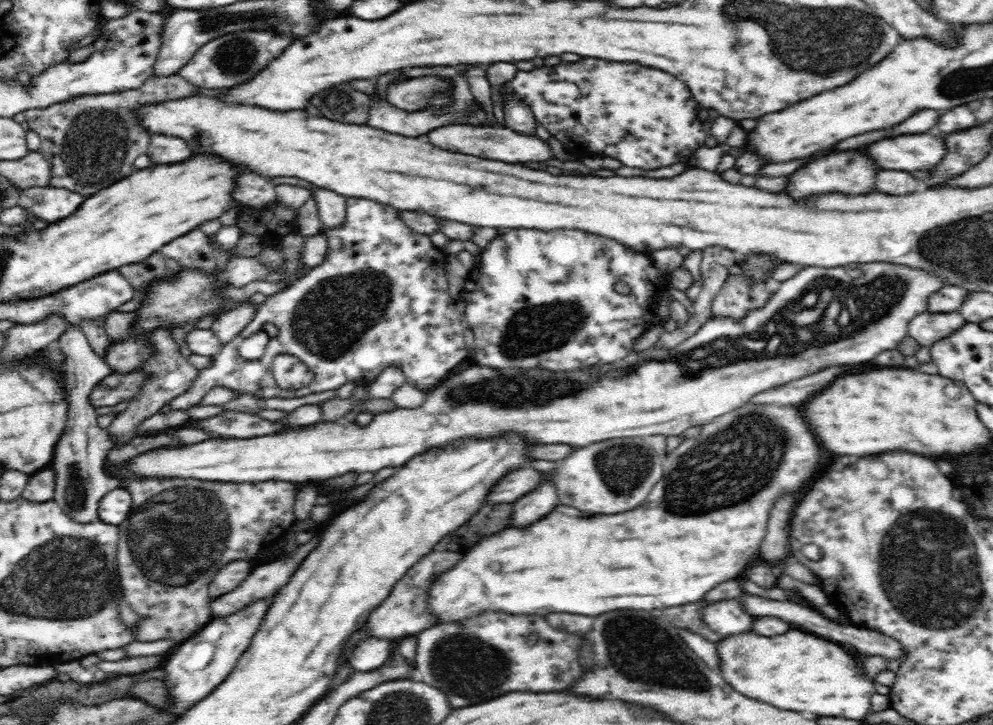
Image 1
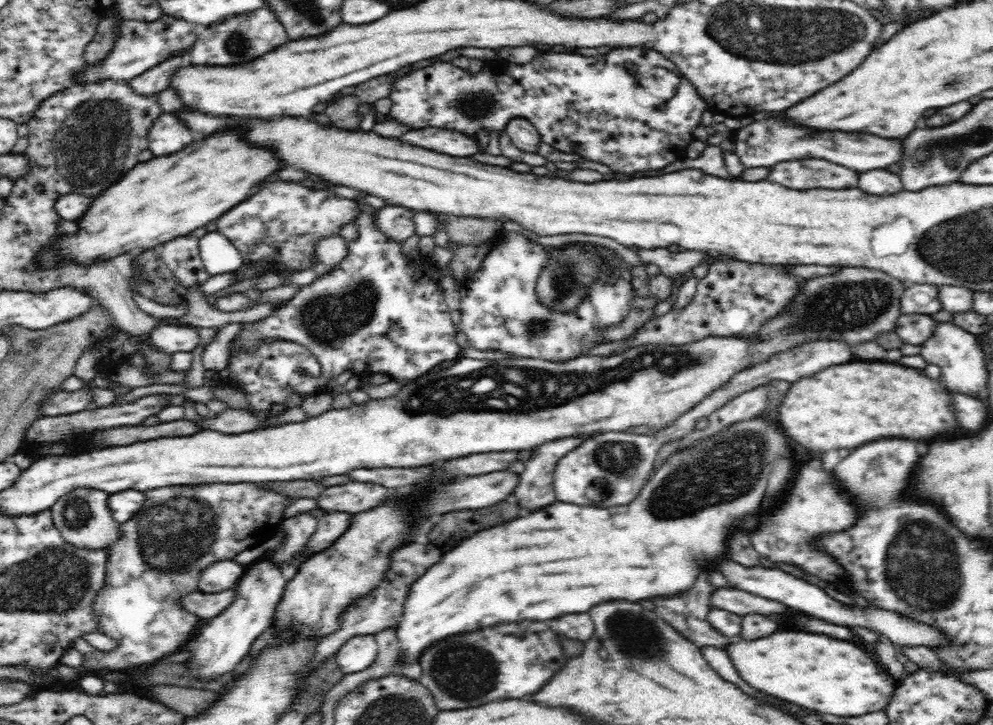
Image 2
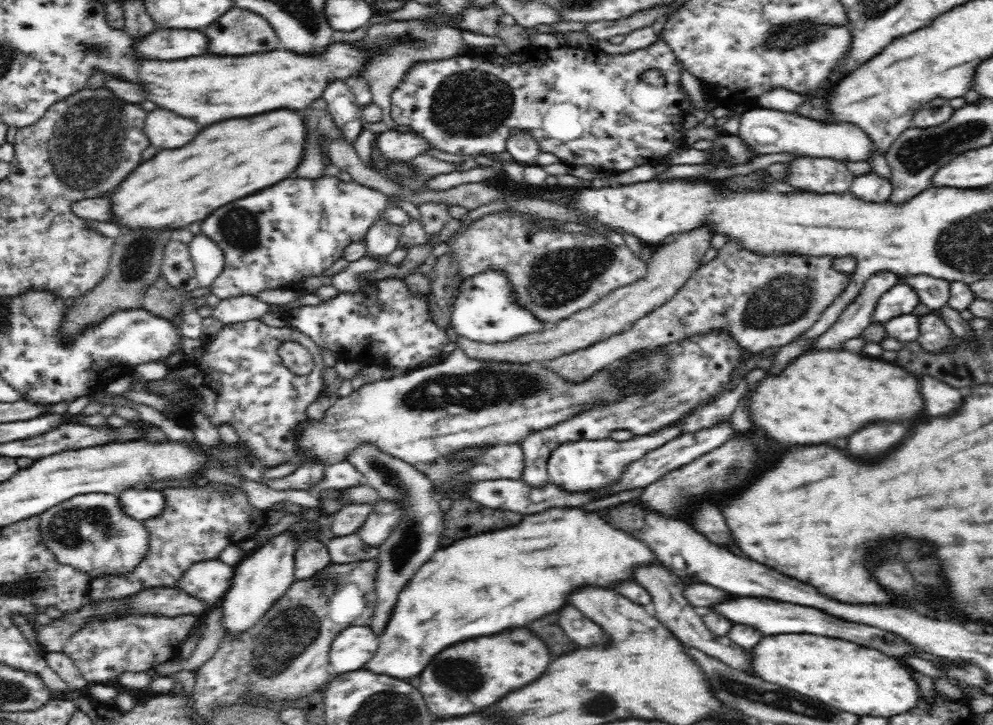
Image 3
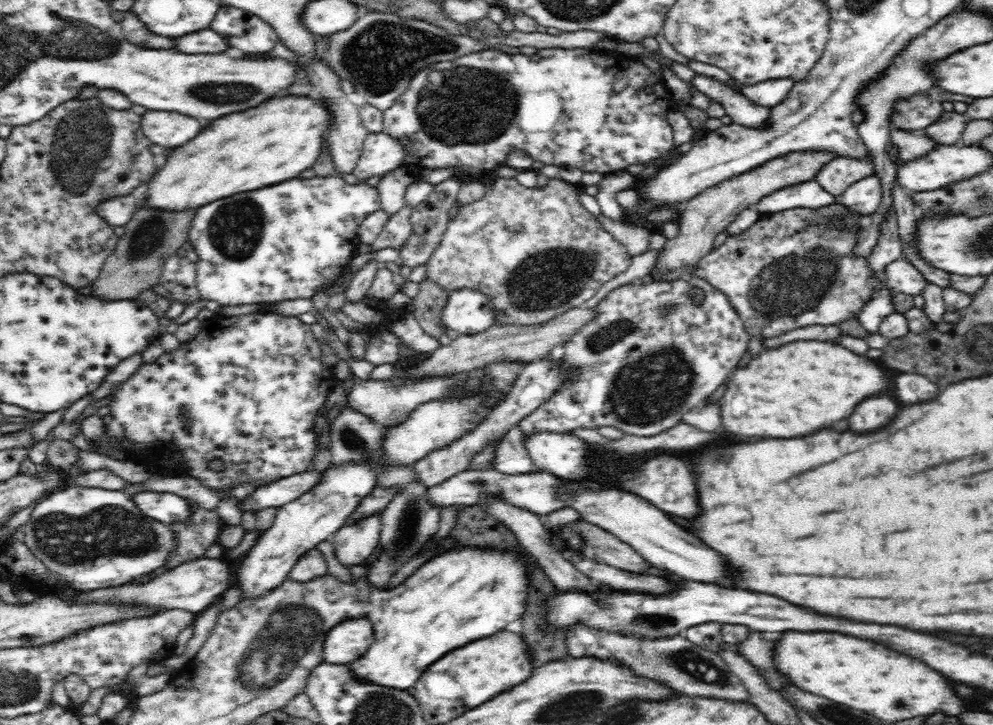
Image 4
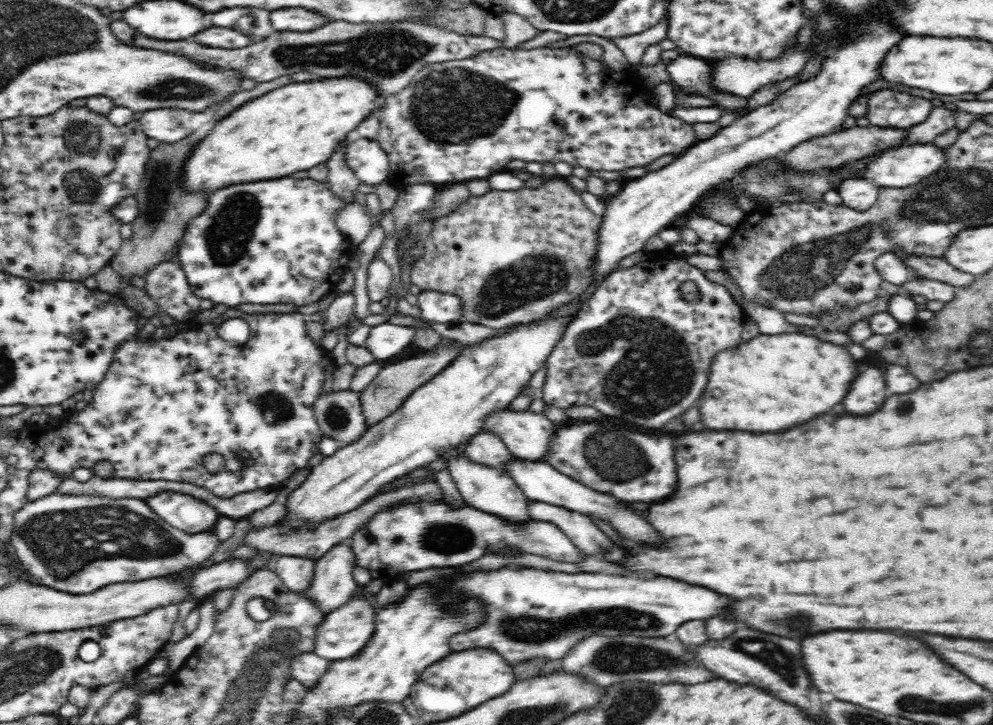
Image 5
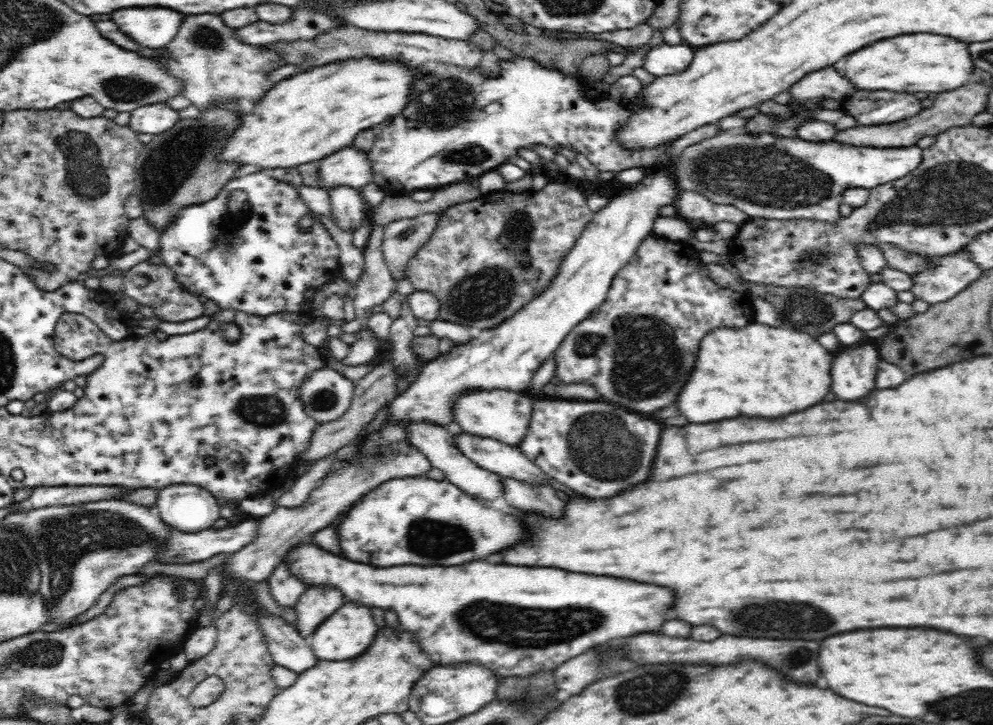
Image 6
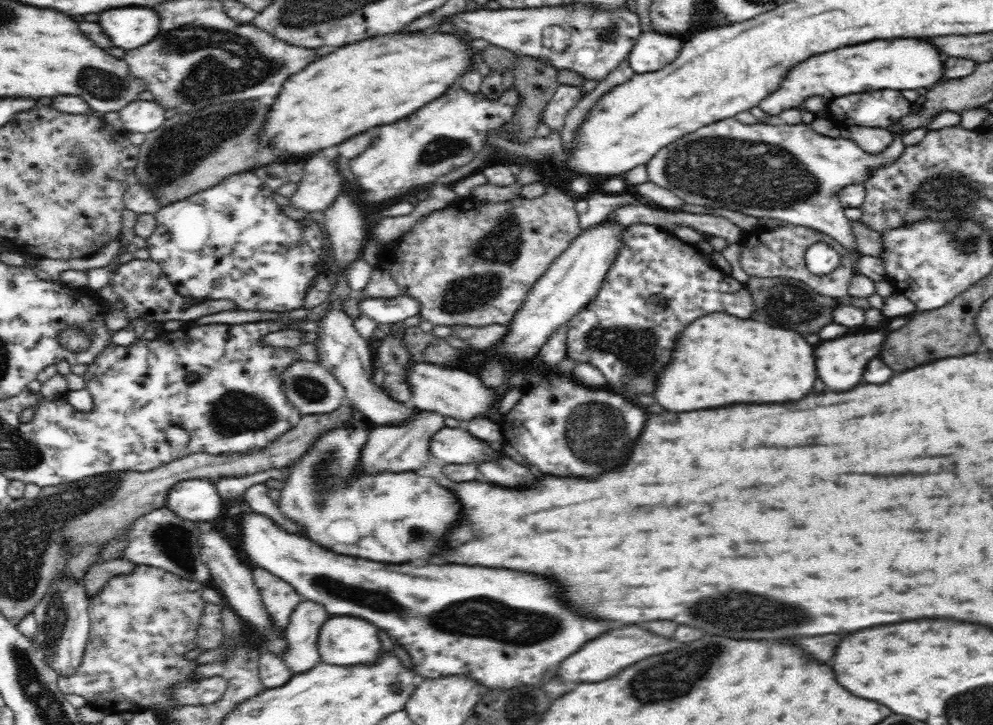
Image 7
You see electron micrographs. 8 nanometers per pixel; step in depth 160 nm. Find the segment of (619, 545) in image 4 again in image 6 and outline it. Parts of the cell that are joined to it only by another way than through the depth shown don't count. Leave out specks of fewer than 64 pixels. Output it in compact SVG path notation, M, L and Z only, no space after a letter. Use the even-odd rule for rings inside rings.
M502 478L505 486L504 500L518 512L534 512L544 518L558 520L564 516L564 500L558 498L548 485L536 487L512 478Z

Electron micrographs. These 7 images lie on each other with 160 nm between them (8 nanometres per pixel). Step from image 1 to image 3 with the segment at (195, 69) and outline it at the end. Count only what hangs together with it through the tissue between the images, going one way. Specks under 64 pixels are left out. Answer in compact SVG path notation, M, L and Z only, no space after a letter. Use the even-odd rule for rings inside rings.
M236 8L232 12L226 12L224 16L218 18L218 22L210 24L208 28L202 30L208 36L208 52L218 54L218 56L244 56L244 54L254 54L254 52L268 52L281 48L281 42L273 29L273 26L254 12Z

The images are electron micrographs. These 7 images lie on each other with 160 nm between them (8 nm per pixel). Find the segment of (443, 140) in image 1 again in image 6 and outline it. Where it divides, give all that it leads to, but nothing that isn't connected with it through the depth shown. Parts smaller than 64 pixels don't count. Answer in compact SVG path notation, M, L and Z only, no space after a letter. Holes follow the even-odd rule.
M352 144L318 162L322 189L348 185L362 190L374 183L368 150Z

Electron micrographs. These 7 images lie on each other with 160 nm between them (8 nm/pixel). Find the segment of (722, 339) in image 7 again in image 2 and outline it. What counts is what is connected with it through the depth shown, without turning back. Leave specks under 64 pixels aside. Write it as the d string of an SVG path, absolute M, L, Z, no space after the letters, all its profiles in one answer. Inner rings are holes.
M850 362L830 366L818 376L802 378L794 382L780 404L780 422L786 434L810 448L810 450L840 450L840 448L858 448L862 444L880 440L880 438L910 438L910 440L930 440L936 436L956 434L958 424L954 416L954 406L950 392L938 380L916 372L914 368L896 366L896 364L878 364L878 362Z

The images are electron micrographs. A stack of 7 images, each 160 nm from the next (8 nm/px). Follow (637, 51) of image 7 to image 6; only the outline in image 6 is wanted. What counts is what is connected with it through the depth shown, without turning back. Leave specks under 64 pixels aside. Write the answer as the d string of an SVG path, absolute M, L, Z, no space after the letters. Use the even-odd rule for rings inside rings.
M684 44L650 47L643 68L654 76L674 75L685 71L694 56L694 48Z

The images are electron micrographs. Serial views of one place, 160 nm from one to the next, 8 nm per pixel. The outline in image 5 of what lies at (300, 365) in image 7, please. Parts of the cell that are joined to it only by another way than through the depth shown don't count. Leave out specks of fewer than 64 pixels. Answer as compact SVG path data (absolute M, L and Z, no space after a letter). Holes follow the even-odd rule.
M351 389L320 395L313 407L324 436L338 441L339 447L361 439L370 428L362 412L359 393Z

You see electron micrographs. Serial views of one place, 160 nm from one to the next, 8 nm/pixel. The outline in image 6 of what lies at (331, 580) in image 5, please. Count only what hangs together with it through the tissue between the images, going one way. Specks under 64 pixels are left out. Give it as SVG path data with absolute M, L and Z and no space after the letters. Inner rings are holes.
M308 585L294 606L297 612L297 630L308 639L318 624L322 624L344 602L343 592L335 586Z

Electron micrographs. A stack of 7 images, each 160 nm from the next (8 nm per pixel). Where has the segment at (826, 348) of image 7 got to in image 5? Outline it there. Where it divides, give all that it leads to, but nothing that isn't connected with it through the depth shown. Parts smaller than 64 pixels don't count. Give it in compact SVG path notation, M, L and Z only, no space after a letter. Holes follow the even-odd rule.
M864 364L842 404L850 414L866 416L882 408L884 400L886 400L886 382L882 372L870 364Z

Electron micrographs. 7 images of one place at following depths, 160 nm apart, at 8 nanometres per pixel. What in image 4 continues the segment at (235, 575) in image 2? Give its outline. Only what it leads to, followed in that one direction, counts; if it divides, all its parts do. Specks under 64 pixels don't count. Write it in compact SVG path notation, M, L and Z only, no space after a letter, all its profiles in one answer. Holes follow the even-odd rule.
M204 558L179 564L176 568L160 571L149 577L142 584L126 583L120 587L104 587L93 591L85 591L73 602L119 602L119 604L143 604L150 608L180 608L194 614L214 605L222 594L232 587L230 583L230 562L222 559Z

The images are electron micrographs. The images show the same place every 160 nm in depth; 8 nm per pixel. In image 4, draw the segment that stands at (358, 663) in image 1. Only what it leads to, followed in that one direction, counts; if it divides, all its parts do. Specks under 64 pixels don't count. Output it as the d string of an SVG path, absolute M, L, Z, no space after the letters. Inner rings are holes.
M369 618L345 620L327 632L322 659L328 664L349 665L364 656L373 642L373 626Z

